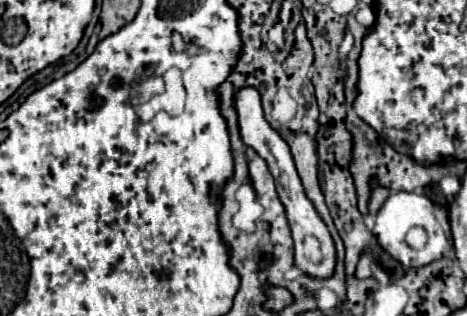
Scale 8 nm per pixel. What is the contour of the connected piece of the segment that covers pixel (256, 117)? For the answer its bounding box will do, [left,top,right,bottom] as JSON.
[235,87,337,279]

